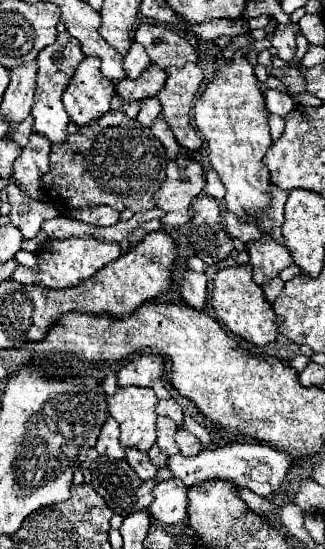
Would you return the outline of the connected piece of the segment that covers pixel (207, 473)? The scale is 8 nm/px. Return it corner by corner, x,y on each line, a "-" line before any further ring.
231,444
217,450
205,448
201,454
193,458
185,458
183,454
175,454
167,458
167,468
175,478
181,478
187,488
191,488
197,482
211,480
211,478
223,478
237,486
249,488
261,498
271,498
271,494
281,486
285,480
287,470
291,468
291,458
285,452
279,452
271,446
261,444

